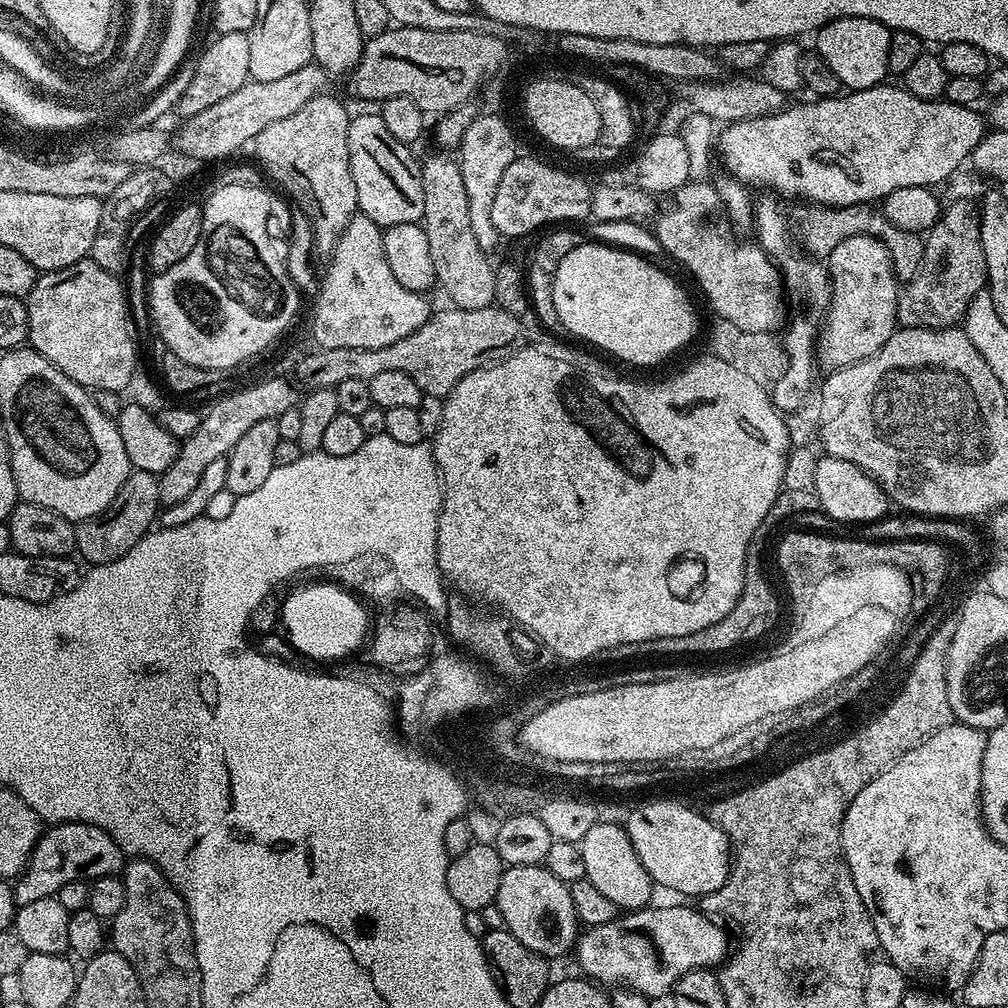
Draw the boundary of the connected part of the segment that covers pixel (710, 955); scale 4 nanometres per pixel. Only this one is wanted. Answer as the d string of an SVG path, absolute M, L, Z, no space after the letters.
M668 904L665 908L656 908L657 906L649 906L647 908L638 908L629 911L627 914L617 915L616 919L606 922L605 924L599 924L593 928L585 927L583 931L577 935L574 945L574 957L576 956L576 964L581 968L583 975L587 979L593 982L599 982L604 984L616 984L612 986L627 985L634 992L640 992L644 996L649 998L655 998L655 996L666 997L673 991L676 983L683 978L684 975L690 974L691 971L698 971L700 969L715 969L717 966L724 963L729 951L730 951L730 936L727 931L721 925L717 924L715 920L712 920L709 916L704 915L700 911L699 907L692 906L692 908L683 908L680 904Z

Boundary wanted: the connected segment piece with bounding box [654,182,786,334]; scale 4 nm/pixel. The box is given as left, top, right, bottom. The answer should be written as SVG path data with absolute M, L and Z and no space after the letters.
M712 182L707 183L687 183L684 184L676 192L673 192L670 196L670 201L672 204L668 204L659 209L655 213L654 221L656 220L656 225L654 225L654 231L658 242L664 247L665 253L669 257L673 256L694 279L700 283L700 288L704 291L704 296L708 299L708 304L713 308L715 315L722 319L726 319L727 322L734 322L736 326L740 326L742 330L762 332L765 334L776 334L785 327L786 324L786 297L784 295L784 281L780 279L780 269L777 268L776 263L772 261L760 248L760 245L755 242L749 242L747 244L744 240L739 240L737 233L734 231L732 224L729 223L727 219L722 218L725 215L724 202L719 198L719 194L715 192L715 186Z

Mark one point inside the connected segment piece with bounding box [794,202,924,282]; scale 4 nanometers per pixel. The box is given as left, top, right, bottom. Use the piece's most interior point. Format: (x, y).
(819, 228)

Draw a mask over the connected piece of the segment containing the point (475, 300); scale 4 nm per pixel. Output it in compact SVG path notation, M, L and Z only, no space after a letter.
M443 151L423 157L420 177L422 178L422 202L426 239L430 241L430 259L434 261L434 274L439 291L449 296L451 303L466 310L482 310L495 305L494 274L489 253L478 246L474 230L470 227L470 206L466 206L466 186L462 182L462 170L455 159Z

